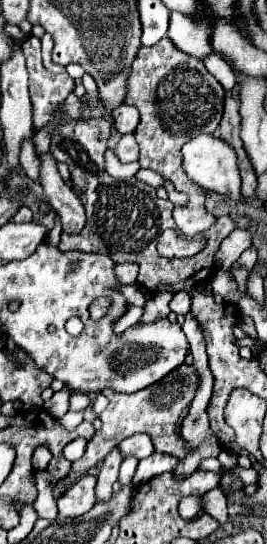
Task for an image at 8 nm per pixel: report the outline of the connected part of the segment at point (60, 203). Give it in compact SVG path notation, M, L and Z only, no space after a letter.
M51 153L41 157L41 185L43 185L43 191L47 195L49 205L61 217L63 231L69 233L69 235L75 235L75 233L83 231L83 227L85 227L83 203L71 191L71 187L65 185L65 181L61 179L55 163L57 161L51 157Z

